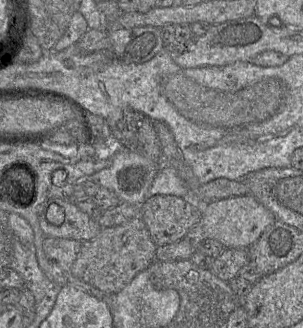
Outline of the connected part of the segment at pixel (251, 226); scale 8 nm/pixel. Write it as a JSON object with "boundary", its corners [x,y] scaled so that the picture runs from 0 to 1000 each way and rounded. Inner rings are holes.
{"boundary":[[[822,588],[686,613],[667,625],[663,686],[680,726],[723,735],[746,759],[818,759],[908,674],[904,652]]]}

